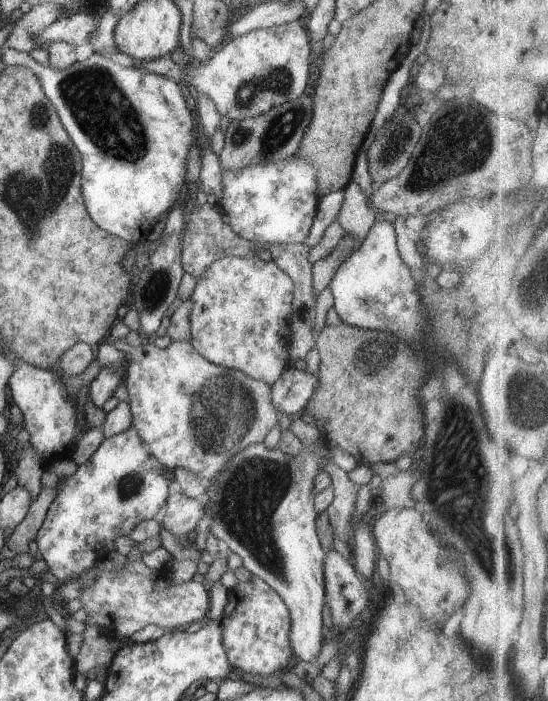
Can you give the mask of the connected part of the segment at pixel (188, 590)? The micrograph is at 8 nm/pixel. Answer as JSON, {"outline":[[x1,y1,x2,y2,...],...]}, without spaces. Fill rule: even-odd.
{"outline":[[128,559,120,572,103,571,100,578,86,588,79,598,88,611,86,624,98,625,114,638,129,637,148,624,156,624,166,631,176,631,196,620,206,618,210,612,210,596,202,583,190,581,173,585,160,578,157,570,152,570,143,561]]}

